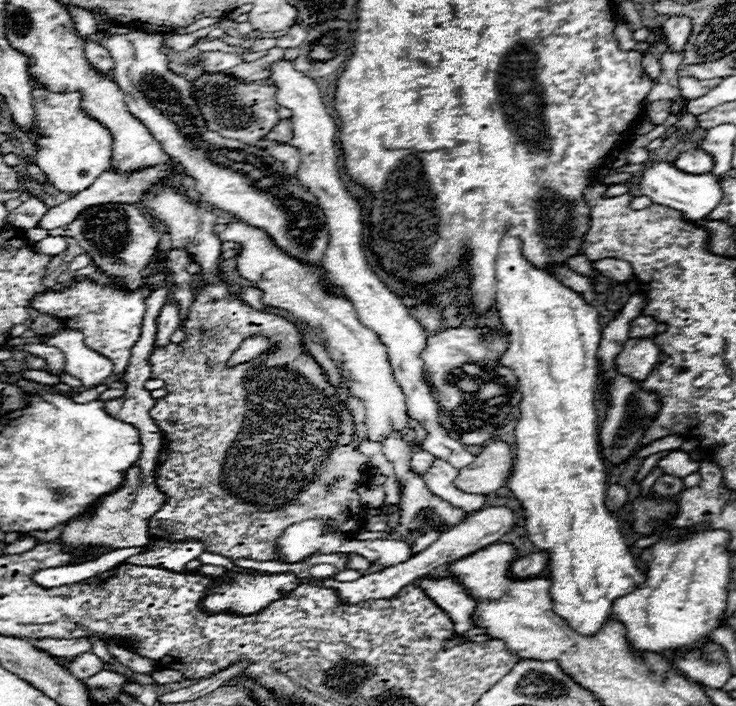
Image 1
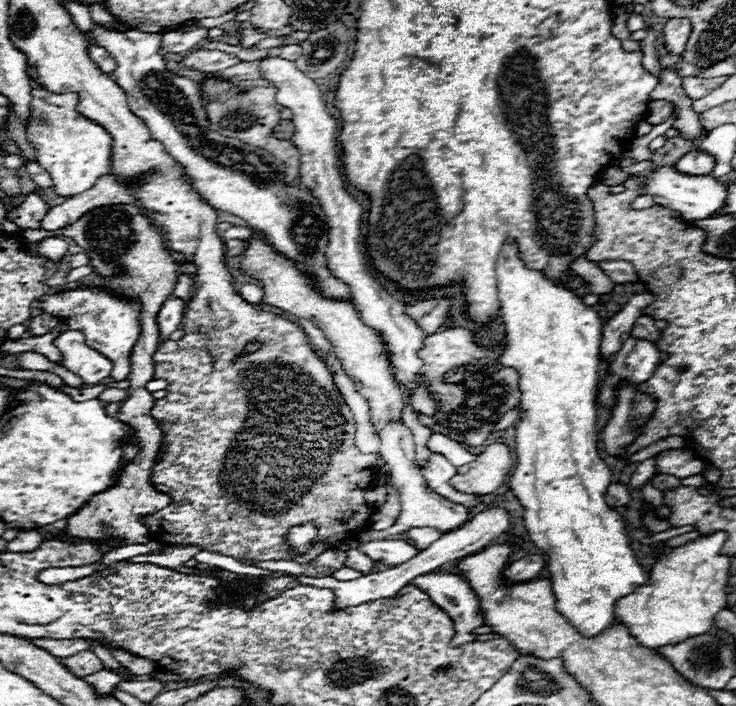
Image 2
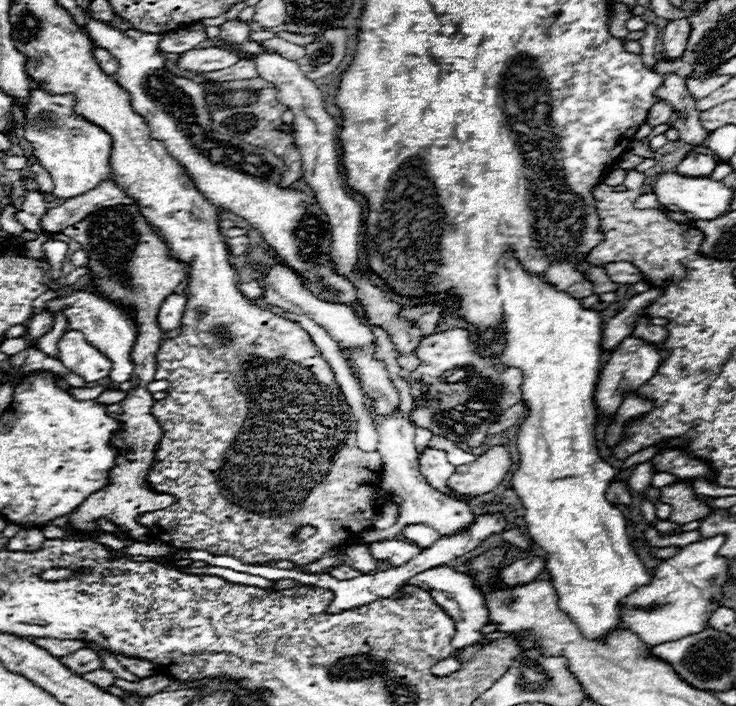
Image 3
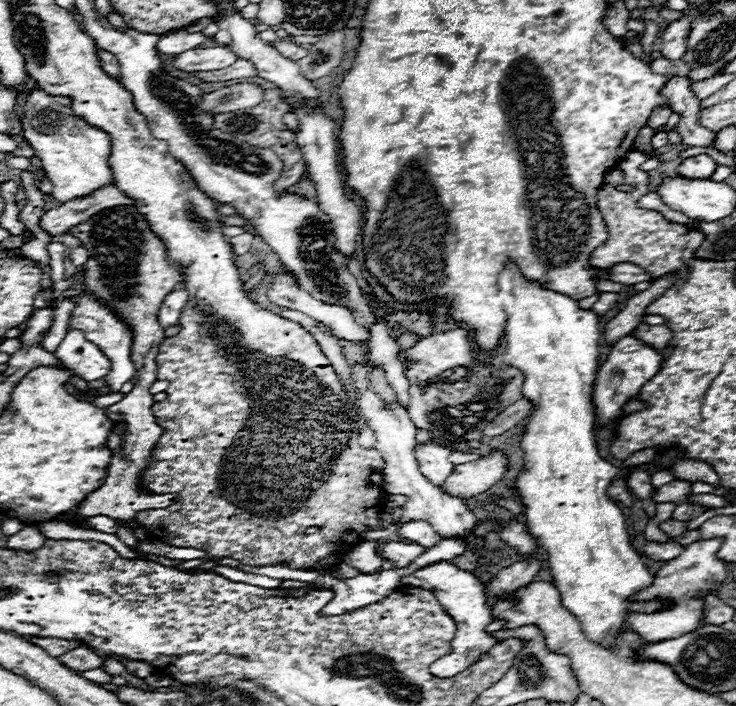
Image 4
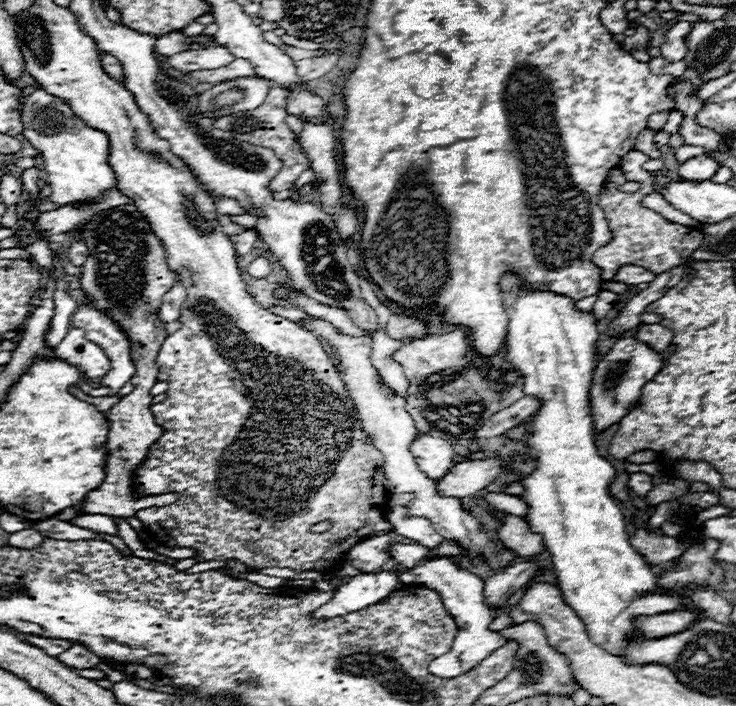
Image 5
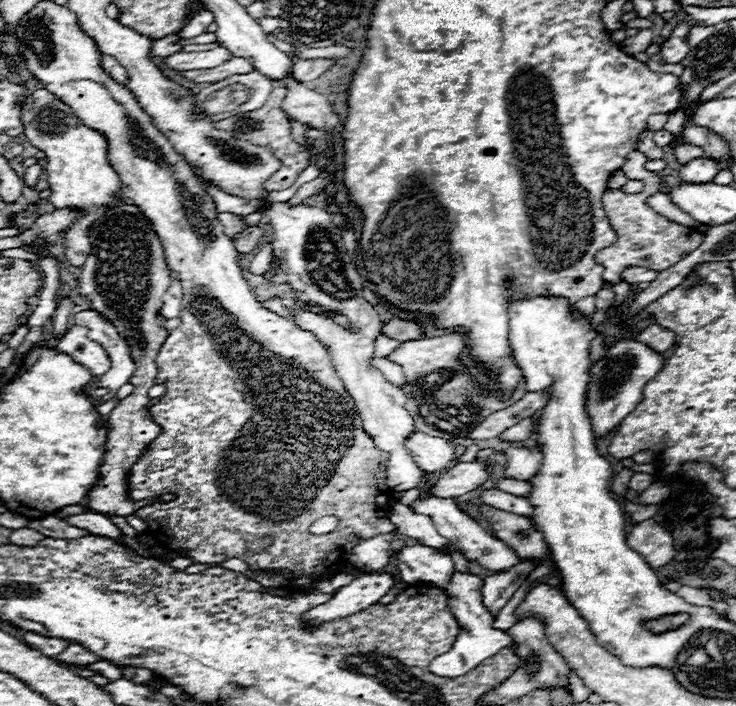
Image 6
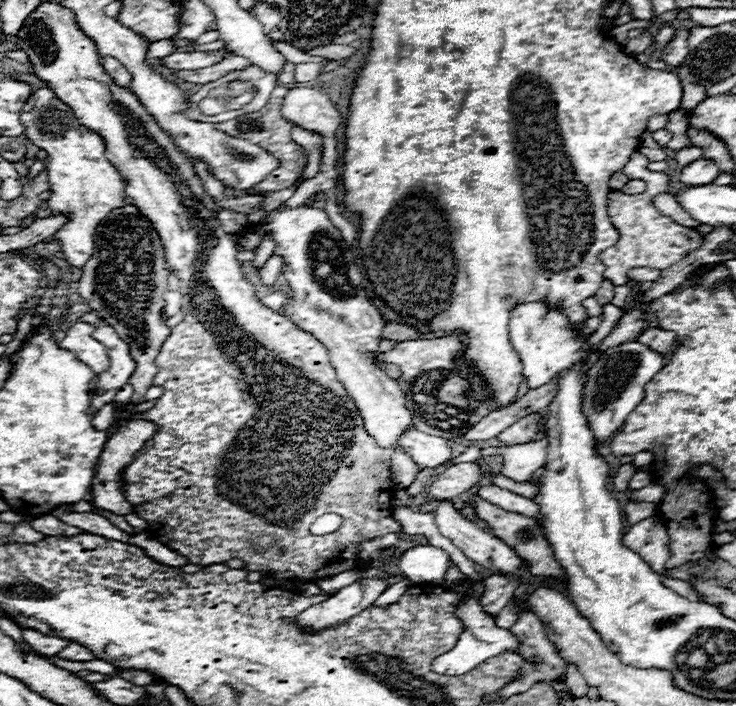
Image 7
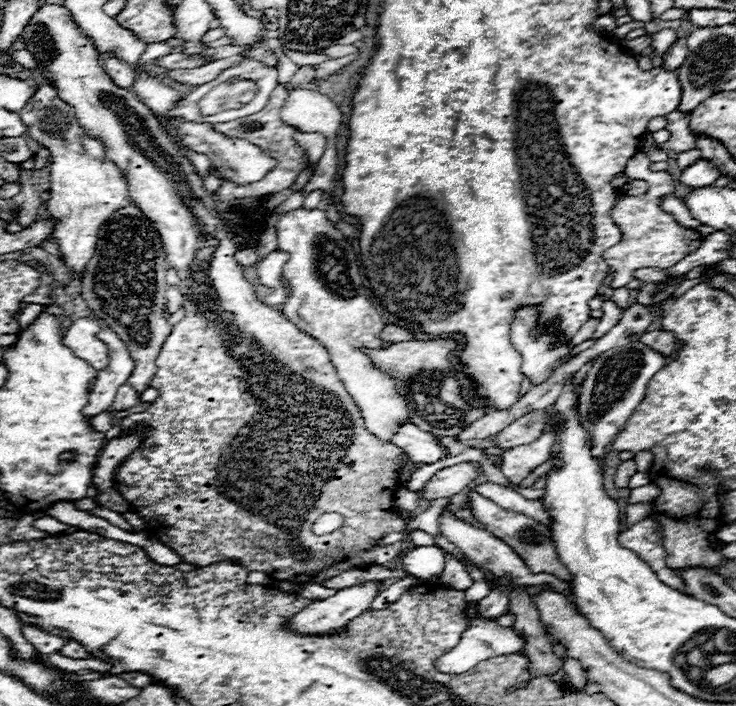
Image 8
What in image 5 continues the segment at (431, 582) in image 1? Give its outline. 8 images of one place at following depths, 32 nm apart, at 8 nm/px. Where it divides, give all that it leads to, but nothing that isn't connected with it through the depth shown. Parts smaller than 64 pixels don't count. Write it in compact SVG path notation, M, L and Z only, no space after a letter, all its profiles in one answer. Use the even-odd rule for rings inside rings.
M396 544L396 546L390 546L388 552L390 552L390 558L398 562L398 566L414 568L414 586L436 588L440 592L444 604L448 604L448 610L452 612L452 616L456 616L460 632L452 644L452 650L430 662L428 670L432 674L436 674L440 678L460 676L508 642L508 638L500 636L500 632L494 632L488 628L492 624L494 616L492 616L492 610L486 608L486 604L484 604L484 594L482 594L484 580L482 578L456 568L452 558L440 558L440 556L428 558L430 548L420 546L420 544Z

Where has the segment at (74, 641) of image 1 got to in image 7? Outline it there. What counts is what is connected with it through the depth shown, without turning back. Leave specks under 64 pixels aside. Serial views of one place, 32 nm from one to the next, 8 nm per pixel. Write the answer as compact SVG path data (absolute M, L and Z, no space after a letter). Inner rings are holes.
M22 628L22 634L24 634L24 640L40 654L44 656L52 656L52 654L58 654L64 646L68 646L70 640L64 640L64 638L58 638L58 636L46 636L38 630L32 630L32 628Z

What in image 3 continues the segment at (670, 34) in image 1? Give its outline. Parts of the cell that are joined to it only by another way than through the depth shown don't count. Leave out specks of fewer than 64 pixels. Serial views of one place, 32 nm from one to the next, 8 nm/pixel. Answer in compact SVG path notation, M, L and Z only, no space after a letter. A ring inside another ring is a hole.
M680 18L668 22L668 26L662 32L662 54L670 60L682 58L688 36L690 36L690 20Z

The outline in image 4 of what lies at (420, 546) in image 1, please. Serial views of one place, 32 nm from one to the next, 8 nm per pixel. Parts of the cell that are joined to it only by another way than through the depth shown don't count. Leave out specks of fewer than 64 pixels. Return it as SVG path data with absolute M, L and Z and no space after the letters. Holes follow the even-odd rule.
M410 520L410 522L402 522L400 528L398 528L398 534L424 546L424 548L430 548L434 546L436 542L442 540L442 536L424 520Z

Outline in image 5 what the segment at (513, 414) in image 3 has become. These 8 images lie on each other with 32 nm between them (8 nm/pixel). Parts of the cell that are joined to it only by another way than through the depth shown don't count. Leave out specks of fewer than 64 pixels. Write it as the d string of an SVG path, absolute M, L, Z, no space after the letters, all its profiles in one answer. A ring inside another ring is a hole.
M524 396L516 404L500 410L492 418L488 418L488 422L484 426L480 426L474 432L474 436L476 438L494 438L494 436L500 436L508 428L512 428L512 426L520 424L522 420L530 418L534 412L540 410L540 406L542 406L542 402L536 396Z

